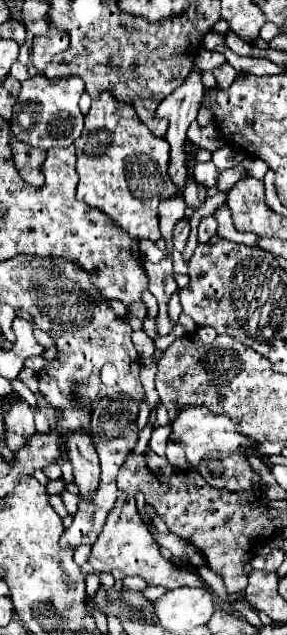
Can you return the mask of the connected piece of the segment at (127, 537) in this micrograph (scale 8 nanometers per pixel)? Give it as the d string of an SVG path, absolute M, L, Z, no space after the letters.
M119 493L113 509L109 511L103 531L91 549L89 563L95 571L111 573L111 571L119 569L125 575L141 575L147 579L149 585L161 585L165 589L177 589L177 587L185 587L185 585L187 587L205 585L203 579L197 573L193 573L189 567L185 567L179 561L167 561L161 555L157 543L153 541L151 533L147 531L143 519L135 507L133 495L127 495L127 493Z

